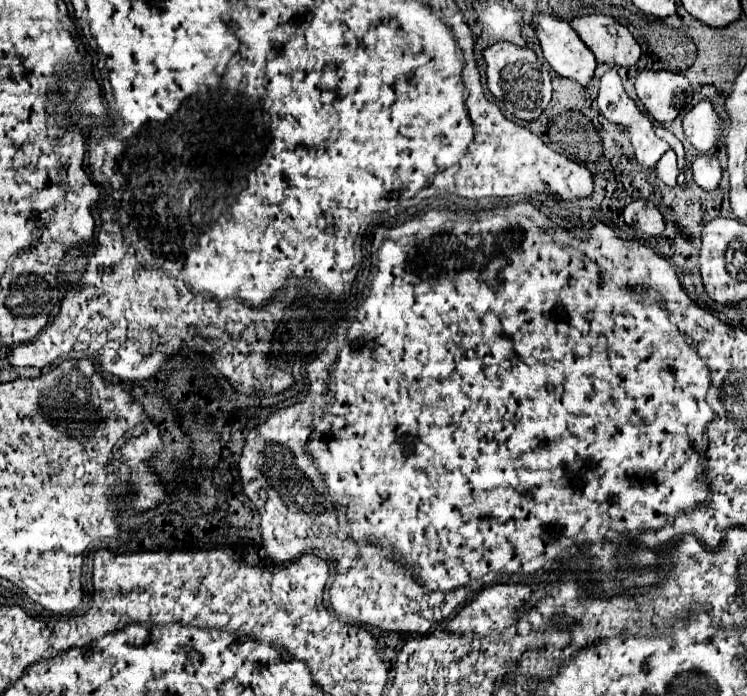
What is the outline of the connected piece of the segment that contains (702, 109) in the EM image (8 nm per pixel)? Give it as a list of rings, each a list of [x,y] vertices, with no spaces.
[[[701,100],[683,116],[685,138],[703,154],[717,144],[723,130],[725,122],[711,100]]]

